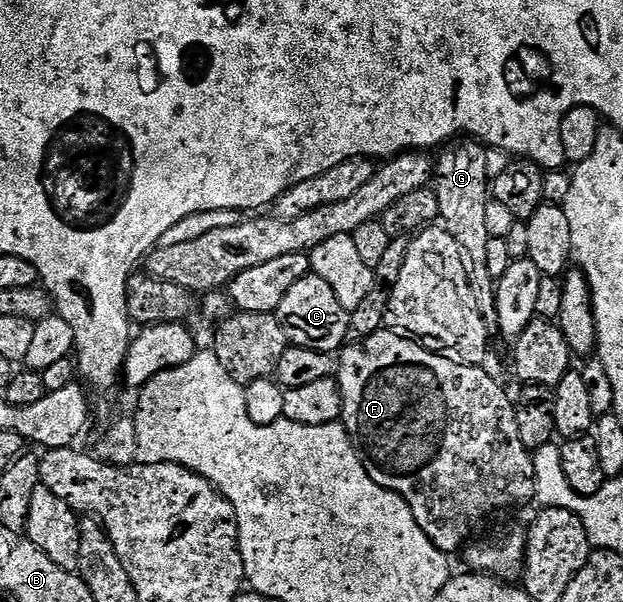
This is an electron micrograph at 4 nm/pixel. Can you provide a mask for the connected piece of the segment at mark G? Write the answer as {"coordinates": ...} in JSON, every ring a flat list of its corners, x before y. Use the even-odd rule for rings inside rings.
{"coordinates":[[462,138,451,142,437,153,432,168,432,187,438,203,438,220,452,238,462,248,462,254,468,261,468,275,475,293,481,294,491,278,486,265,487,247,490,240,484,227,484,206,491,199,492,167,486,157,487,145,473,139]]}

